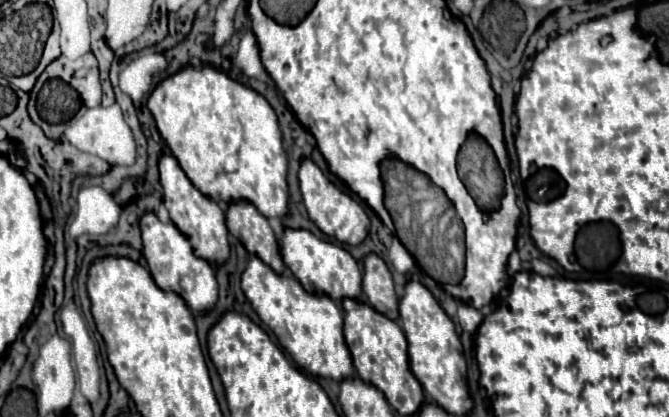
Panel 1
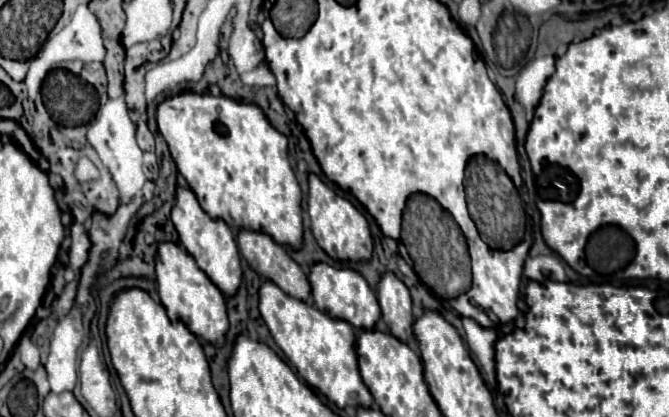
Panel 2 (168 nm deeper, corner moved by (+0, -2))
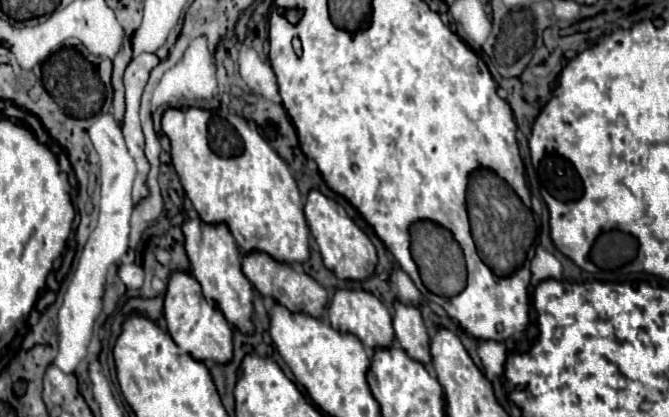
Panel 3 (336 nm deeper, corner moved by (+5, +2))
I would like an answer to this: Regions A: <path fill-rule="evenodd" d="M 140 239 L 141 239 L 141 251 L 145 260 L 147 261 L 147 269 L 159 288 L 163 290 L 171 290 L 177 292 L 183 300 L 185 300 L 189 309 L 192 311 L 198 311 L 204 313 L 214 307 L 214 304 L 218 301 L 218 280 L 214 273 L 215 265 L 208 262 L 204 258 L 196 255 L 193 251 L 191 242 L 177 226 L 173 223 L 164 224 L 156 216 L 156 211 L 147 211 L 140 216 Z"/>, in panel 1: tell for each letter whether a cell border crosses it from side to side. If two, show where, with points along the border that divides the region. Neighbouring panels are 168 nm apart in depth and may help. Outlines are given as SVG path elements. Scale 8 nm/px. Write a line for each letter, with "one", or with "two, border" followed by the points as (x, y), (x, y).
A: one

